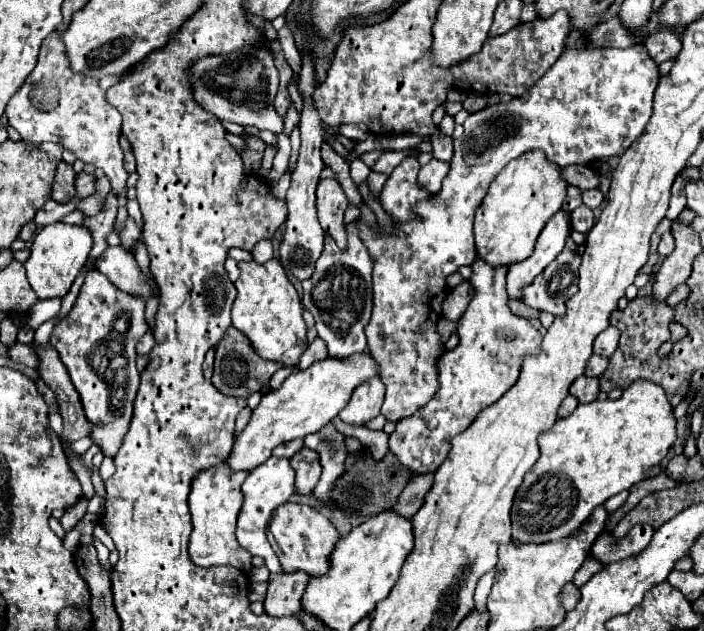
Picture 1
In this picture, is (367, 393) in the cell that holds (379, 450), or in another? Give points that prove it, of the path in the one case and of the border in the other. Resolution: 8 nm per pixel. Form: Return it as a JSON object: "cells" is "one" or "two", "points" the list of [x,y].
{"cells":"two","points":[[339,416],[341,418],[341,421],[344,421],[346,424],[359,427],[368,426]]}

